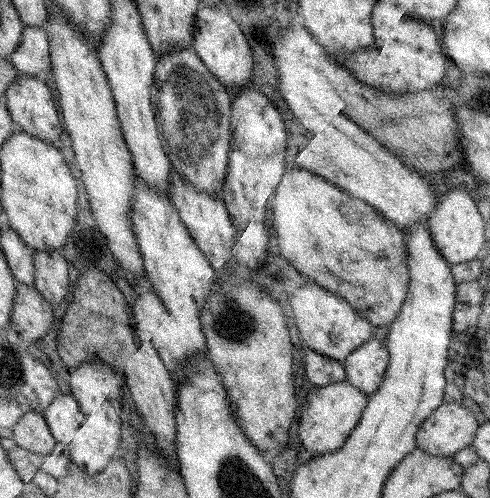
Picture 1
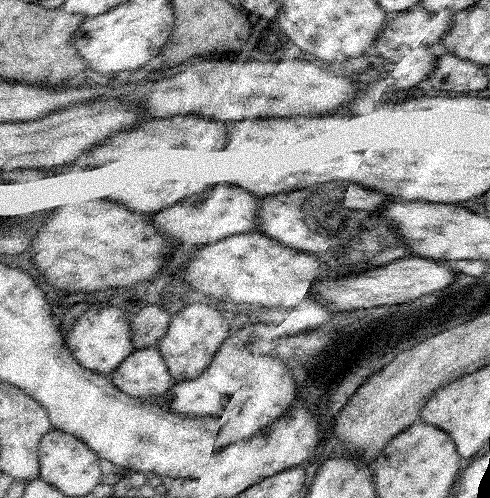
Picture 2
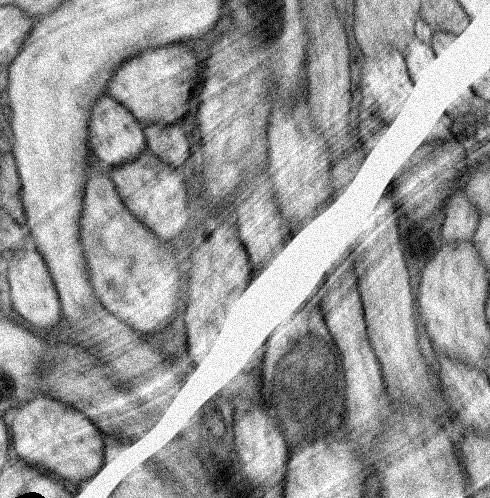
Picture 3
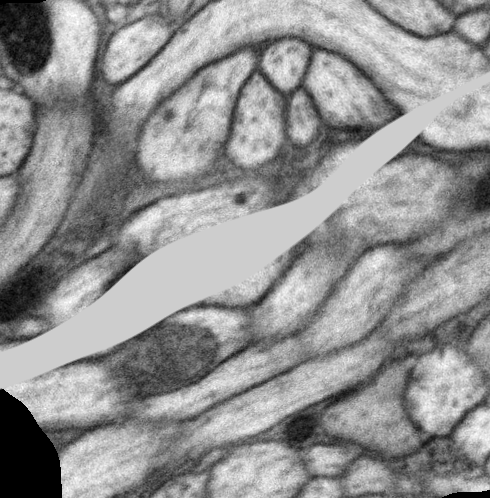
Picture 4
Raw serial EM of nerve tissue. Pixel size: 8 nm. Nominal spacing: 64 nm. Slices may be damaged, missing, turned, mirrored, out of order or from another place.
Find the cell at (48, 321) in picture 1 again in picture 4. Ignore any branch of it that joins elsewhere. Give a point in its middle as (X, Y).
(366, 476)

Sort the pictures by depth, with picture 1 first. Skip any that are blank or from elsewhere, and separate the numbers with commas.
1, 3, 4, 2

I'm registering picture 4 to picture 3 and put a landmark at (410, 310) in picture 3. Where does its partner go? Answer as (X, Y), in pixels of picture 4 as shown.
(245, 437)

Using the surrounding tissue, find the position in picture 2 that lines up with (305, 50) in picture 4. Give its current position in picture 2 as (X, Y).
(117, 375)

